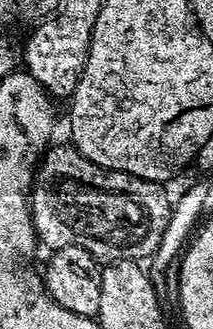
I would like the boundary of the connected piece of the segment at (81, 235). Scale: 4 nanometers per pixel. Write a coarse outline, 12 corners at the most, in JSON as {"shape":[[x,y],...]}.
{"shape":[[38,163],[31,225],[100,263],[158,255],[143,190]]}

